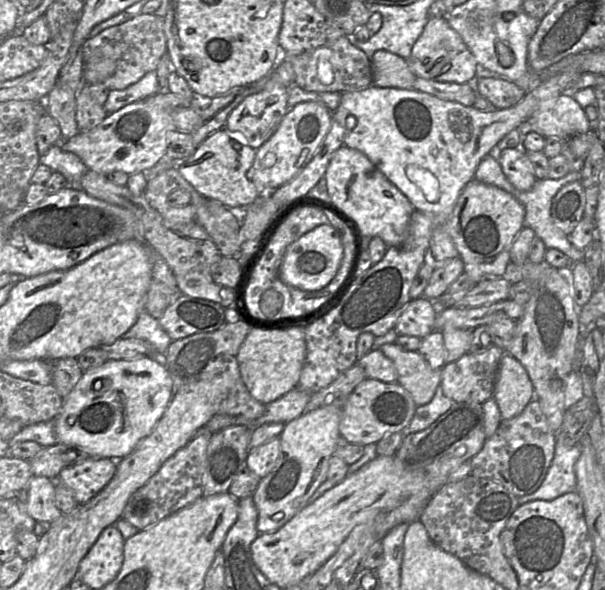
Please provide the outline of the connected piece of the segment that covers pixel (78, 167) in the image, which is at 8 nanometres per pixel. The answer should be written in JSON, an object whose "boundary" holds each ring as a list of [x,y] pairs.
{"boundary":[[[54,145],[40,156],[39,162],[61,173],[66,178],[68,187],[82,190],[81,178],[89,169],[74,153],[63,151]]]}

